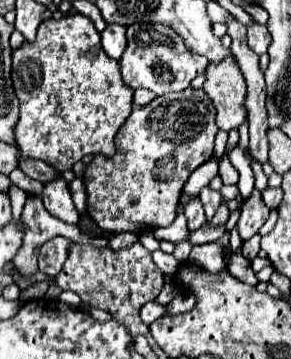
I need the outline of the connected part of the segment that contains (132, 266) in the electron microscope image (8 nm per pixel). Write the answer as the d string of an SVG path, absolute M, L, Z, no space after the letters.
M73 242L65 266L55 278L55 284L61 290L73 290L81 296L83 302L111 312L111 316L123 322L123 326L129 328L133 336L143 334L149 340L149 326L141 322L139 310L143 304L159 296L165 284L165 276L155 266L149 250L145 250L141 242L135 242L131 248L123 248L119 252L111 252L109 248L99 248L93 244Z

